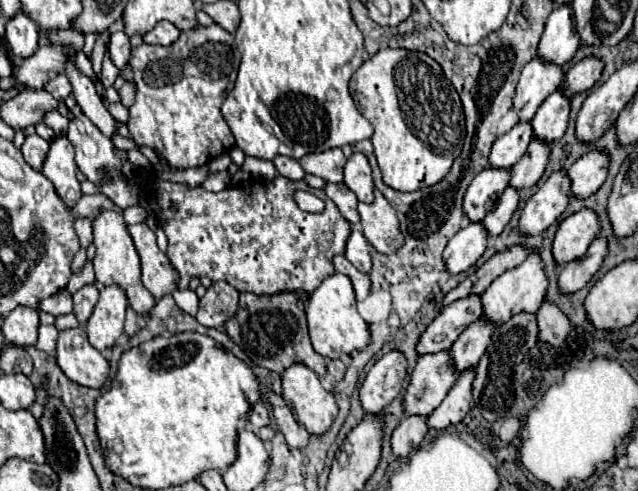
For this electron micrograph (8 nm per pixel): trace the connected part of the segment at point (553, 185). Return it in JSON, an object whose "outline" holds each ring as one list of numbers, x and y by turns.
{"outline":[[553,172,549,180,529,198,519,218,521,236,541,236,563,214,569,204,569,178,565,172]]}

